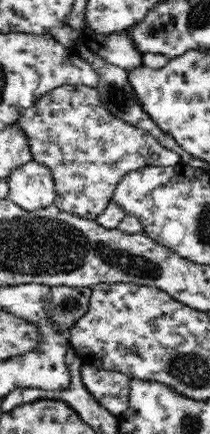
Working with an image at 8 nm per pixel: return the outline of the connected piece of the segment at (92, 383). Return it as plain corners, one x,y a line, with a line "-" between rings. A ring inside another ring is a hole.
86,363
81,373
88,393
105,406
110,414
119,417
128,408
132,381
126,374
102,370

